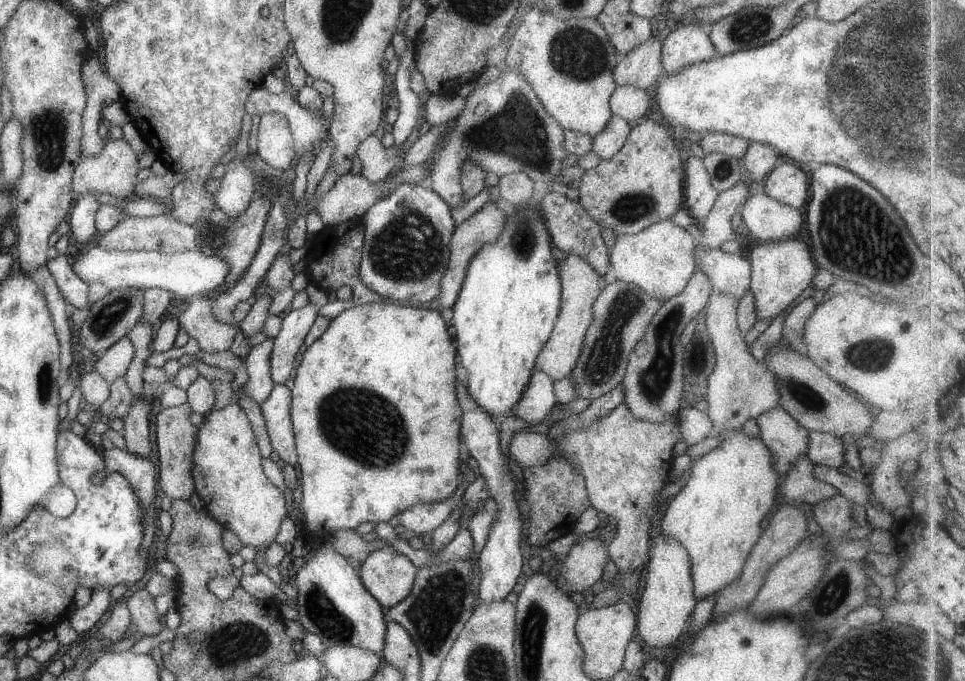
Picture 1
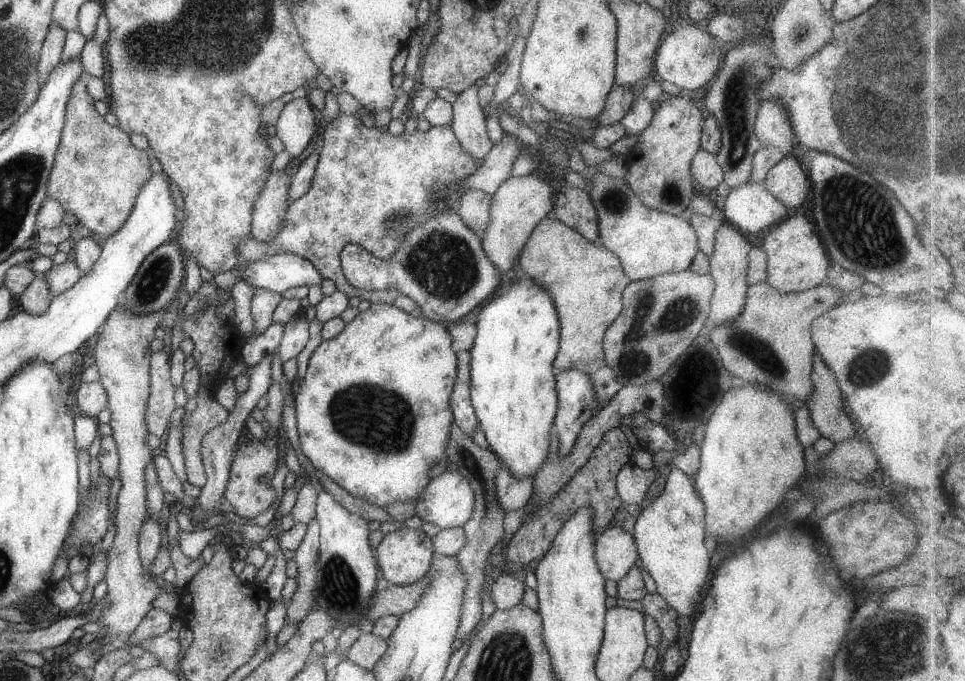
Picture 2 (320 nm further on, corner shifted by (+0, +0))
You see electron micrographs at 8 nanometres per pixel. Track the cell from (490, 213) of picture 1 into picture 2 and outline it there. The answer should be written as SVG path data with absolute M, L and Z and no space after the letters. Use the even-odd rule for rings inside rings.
M529 173L518 177L507 177L497 187L497 190L490 195L489 220L484 232L481 233L480 245L485 256L489 259L489 262L494 264L500 273L507 272L507 270L513 266L517 254L519 254L519 251L524 247L535 225L543 217L550 216L554 194L555 192L551 191L547 181L535 174Z

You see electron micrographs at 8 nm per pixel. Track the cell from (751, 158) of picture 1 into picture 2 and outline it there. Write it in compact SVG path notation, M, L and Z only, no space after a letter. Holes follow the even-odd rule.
M777 99L760 103L754 118L753 132L763 147L773 147L785 153L795 151L794 132L788 114Z

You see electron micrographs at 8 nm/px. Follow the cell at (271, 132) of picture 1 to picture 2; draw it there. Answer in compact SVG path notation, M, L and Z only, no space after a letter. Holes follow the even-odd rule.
M303 97L291 99L283 105L269 132L281 140L284 150L294 158L315 138L317 131L318 120L311 110L310 102Z

